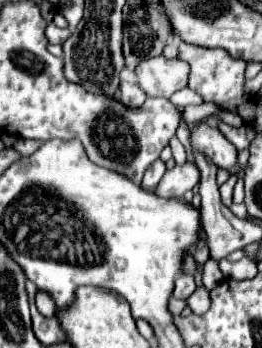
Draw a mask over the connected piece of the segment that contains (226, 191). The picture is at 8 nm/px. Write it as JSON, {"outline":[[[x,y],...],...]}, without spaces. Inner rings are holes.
{"outline":[[[237,174],[235,176],[229,176],[229,180],[221,186],[221,202],[231,208],[233,204],[233,188],[235,188],[235,182],[237,182]]]}

